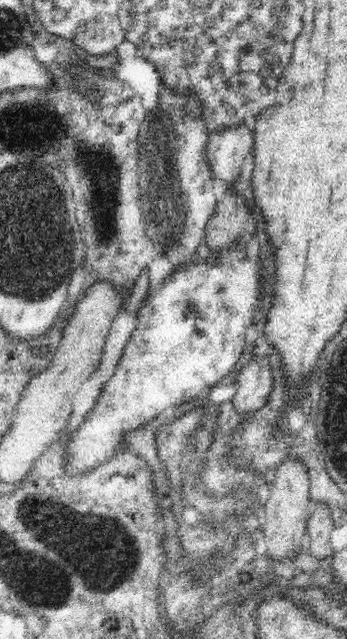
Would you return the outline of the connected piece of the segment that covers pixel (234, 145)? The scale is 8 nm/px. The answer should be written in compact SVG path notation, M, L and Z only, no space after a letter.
M239 124L238 127L224 127L209 134L207 156L213 179L233 187L241 174L246 154L254 144L254 130Z

